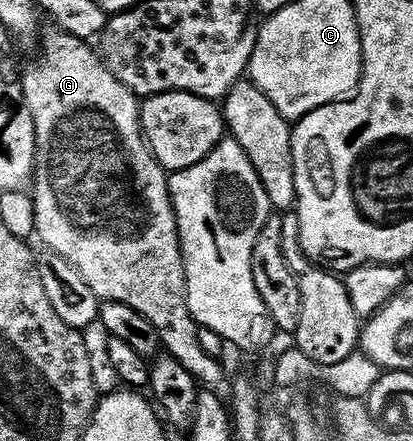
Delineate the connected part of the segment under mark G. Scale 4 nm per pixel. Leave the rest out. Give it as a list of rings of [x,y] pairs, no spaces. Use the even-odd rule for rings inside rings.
[[[51,29],[46,31],[44,35],[42,35],[43,33],[39,35],[39,38],[41,37],[40,55],[37,56],[36,62],[30,63],[28,67],[23,67],[22,70],[24,106],[32,117],[34,140],[36,141],[36,155],[32,161],[32,180],[30,183],[35,237],[40,237],[48,245],[45,247],[51,253],[65,258],[80,273],[82,280],[86,280],[86,284],[90,284],[90,288],[95,292],[97,299],[118,300],[122,304],[130,304],[130,308],[134,308],[134,312],[141,314],[156,329],[159,345],[169,355],[175,357],[177,362],[186,368],[190,376],[195,378],[203,389],[214,392],[219,398],[227,399],[231,395],[233,383],[230,378],[224,375],[219,360],[211,358],[204,351],[204,346],[200,343],[201,331],[198,329],[198,324],[192,319],[192,313],[188,307],[188,294],[184,290],[184,260],[180,253],[180,234],[176,230],[176,213],[172,208],[172,197],[168,191],[168,174],[161,166],[160,161],[149,150],[144,132],[140,129],[140,107],[137,95],[131,94],[109,72],[99,53],[93,47],[91,50],[88,47],[91,45],[85,39],[69,34],[67,30]]]

